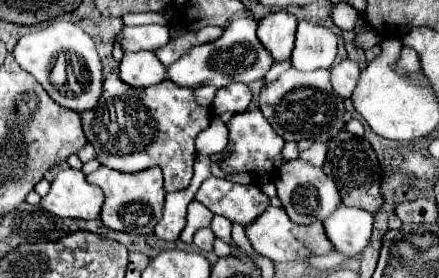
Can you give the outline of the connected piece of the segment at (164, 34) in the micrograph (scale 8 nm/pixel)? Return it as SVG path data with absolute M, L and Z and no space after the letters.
M147 24L147 26L125 26L119 34L123 50L137 52L137 50L159 50L169 40L171 34L167 26L161 24Z

